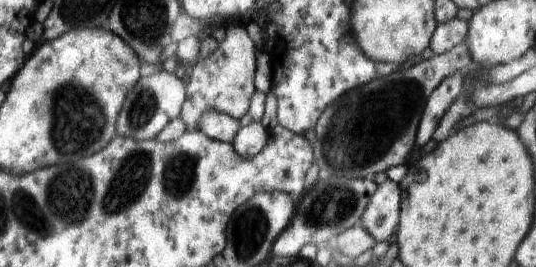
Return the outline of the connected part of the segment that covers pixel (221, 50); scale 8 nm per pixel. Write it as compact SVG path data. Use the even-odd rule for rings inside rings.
M226 26L225 39L212 55L204 61L195 63L191 69L191 78L187 87L188 99L185 100L183 119L191 131L197 130L194 121L206 112L227 114L239 120L250 110L250 101L255 93L255 45L247 34L246 28L241 26Z

